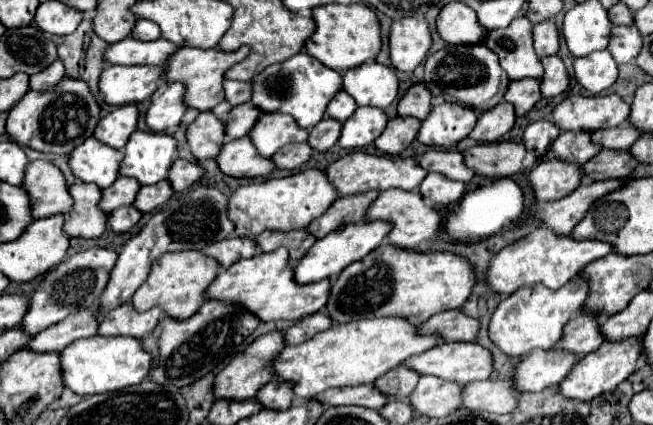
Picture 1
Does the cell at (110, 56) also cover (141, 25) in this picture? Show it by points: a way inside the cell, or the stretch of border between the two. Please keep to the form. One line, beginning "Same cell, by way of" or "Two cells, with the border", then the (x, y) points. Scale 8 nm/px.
Two cells, with the border (131, 35), (133, 37), (136, 37), (136, 40), (141, 40), (144, 42), (151, 42), (160, 39), (161, 37)

